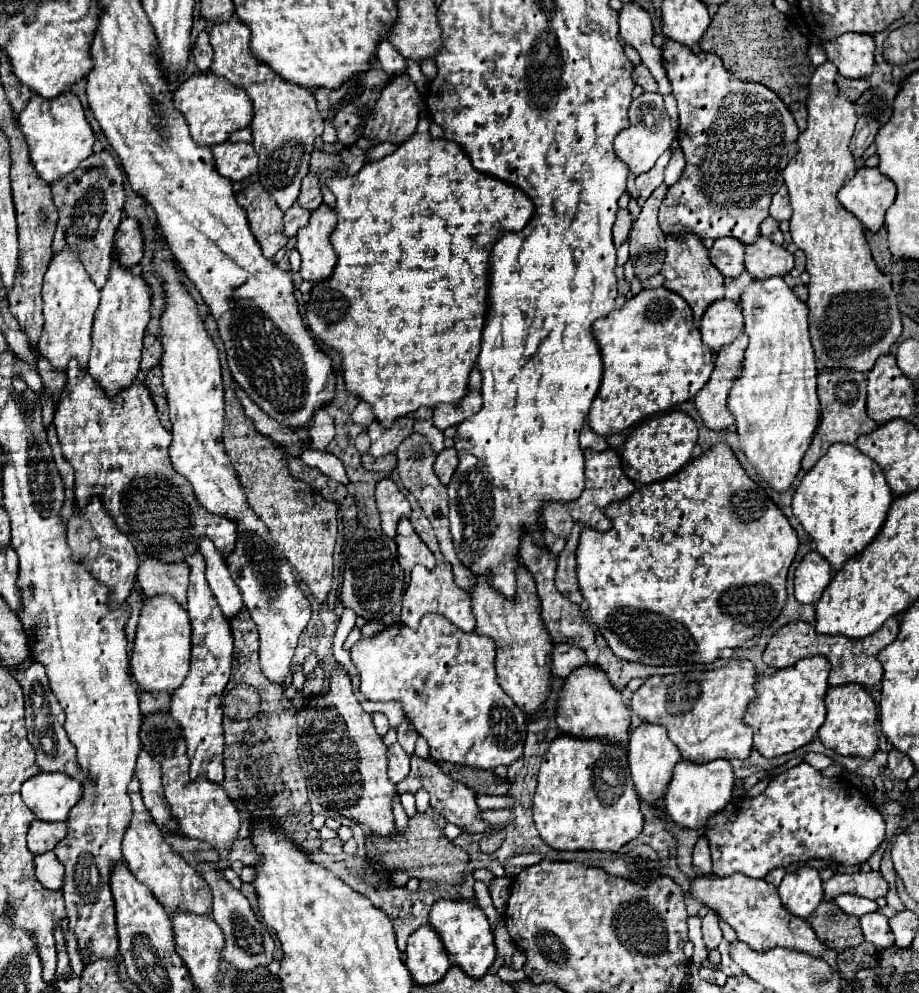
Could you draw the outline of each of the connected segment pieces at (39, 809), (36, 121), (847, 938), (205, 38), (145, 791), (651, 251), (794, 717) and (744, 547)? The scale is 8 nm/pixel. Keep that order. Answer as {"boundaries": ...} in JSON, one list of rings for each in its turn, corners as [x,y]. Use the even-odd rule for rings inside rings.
{"boundaries":[[[[39,773],[21,787],[25,805],[41,821],[65,821],[69,809],[81,799],[81,781],[63,773]]],[[[63,91],[55,99],[33,95],[25,111],[19,115],[17,123],[29,145],[31,163],[35,165],[39,177],[43,177],[47,183],[59,181],[93,153],[93,129],[85,119],[79,97],[71,91]]],[[[823,901],[807,919],[807,923],[813,927],[817,937],[837,953],[863,943],[859,919],[843,913],[833,901]]],[[[201,31],[195,45],[193,45],[193,59],[199,67],[199,71],[209,71],[211,61],[213,61],[213,47],[209,43],[209,33]]],[[[141,747],[135,767],[135,777],[141,785],[141,795],[145,801],[145,807],[149,809],[151,817],[157,825],[167,827],[169,831],[175,829],[175,821],[169,817],[169,805],[163,797],[163,785],[161,785],[161,765],[147,753],[147,749]]],[[[659,185],[651,193],[629,233],[629,261],[641,281],[657,275],[665,259],[665,235],[657,223],[657,211],[665,193],[667,185]]],[[[807,657],[791,665],[791,669],[777,669],[773,675],[757,677],[755,701],[747,707],[743,721],[753,727],[753,747],[765,757],[791,753],[807,745],[825,721],[825,691],[831,663],[827,657]]],[[[717,443],[711,449],[707,449],[701,457],[691,459],[681,471],[677,471],[673,477],[641,485],[635,493],[625,497],[623,501],[613,501],[605,509],[607,517],[611,519],[609,531],[595,531],[595,529],[583,529],[579,537],[577,547],[577,579],[583,599],[589,603],[587,615],[589,619],[601,629],[607,645],[611,651],[625,661],[639,661],[643,665],[695,665],[695,663],[713,663],[719,653],[727,647],[735,649],[741,647],[747,639],[761,635],[781,613],[785,599],[787,599],[787,571],[795,559],[799,539],[795,529],[789,525],[787,517],[777,509],[777,505],[767,497],[767,491],[759,487],[755,481],[747,477],[743,467],[739,465],[737,457],[733,455],[731,447],[727,443]]]]}

